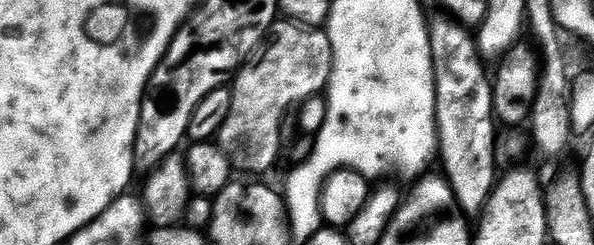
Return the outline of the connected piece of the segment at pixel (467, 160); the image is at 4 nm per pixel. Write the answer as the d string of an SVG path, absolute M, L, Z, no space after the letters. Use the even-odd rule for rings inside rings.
M430 19L429 41L436 78L436 118L439 158L452 186L458 207L469 216L478 215L496 187L497 167L493 87L477 51L476 39L456 19Z

